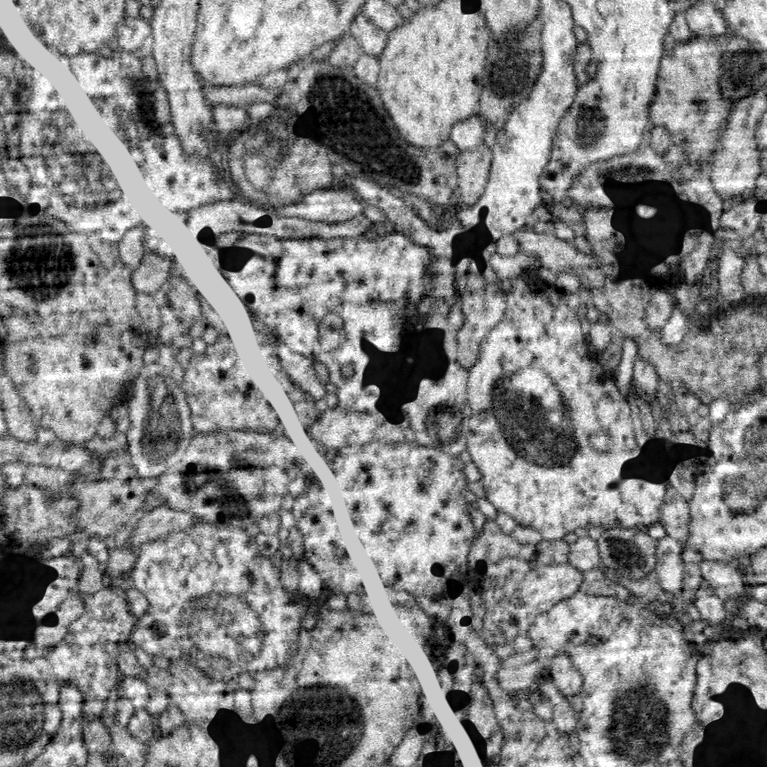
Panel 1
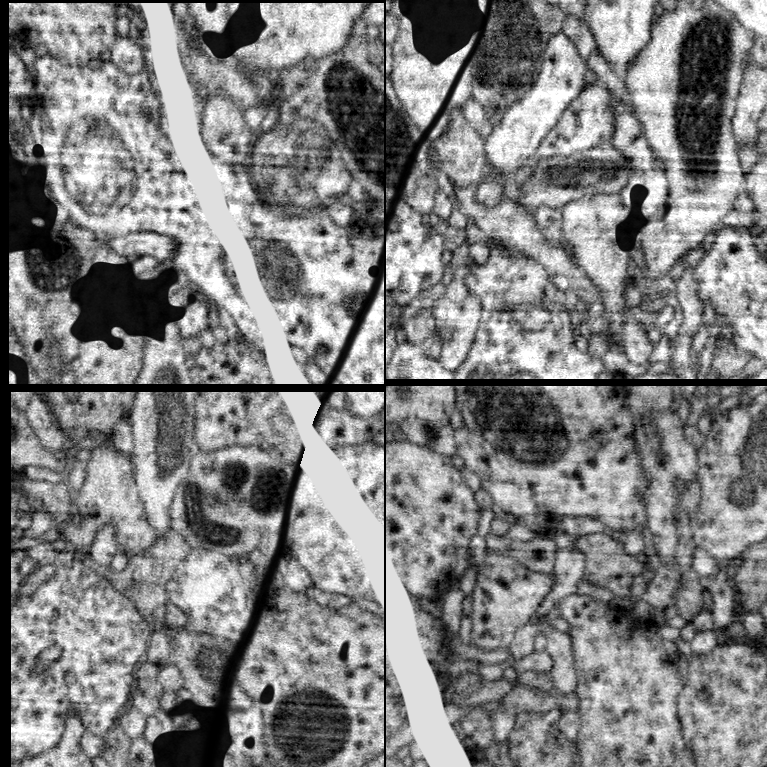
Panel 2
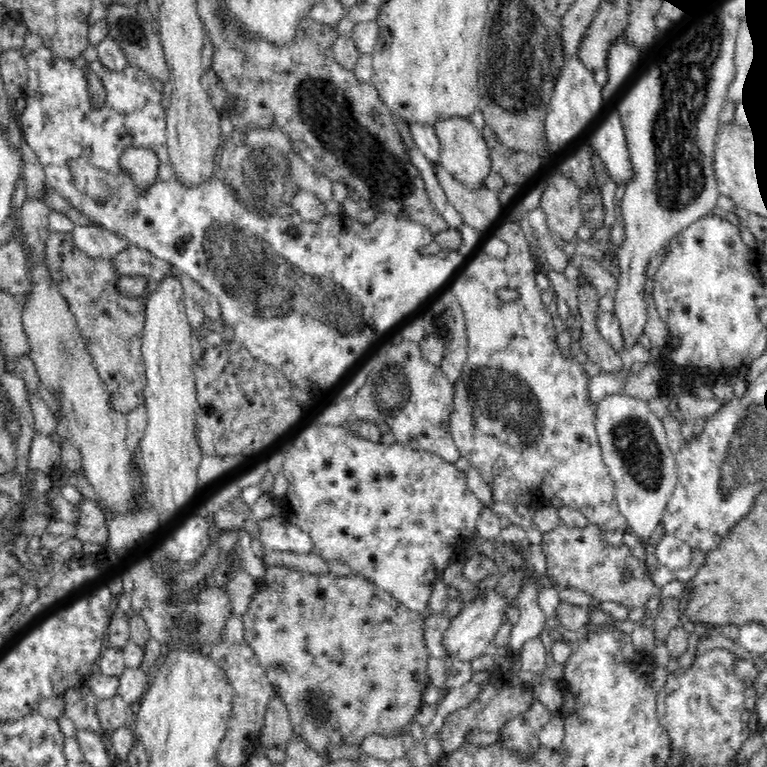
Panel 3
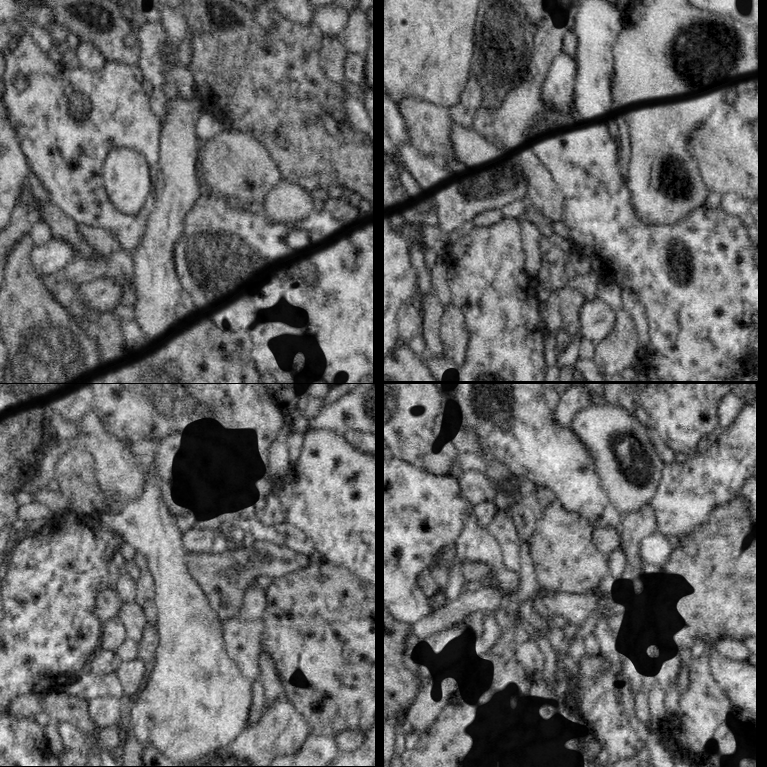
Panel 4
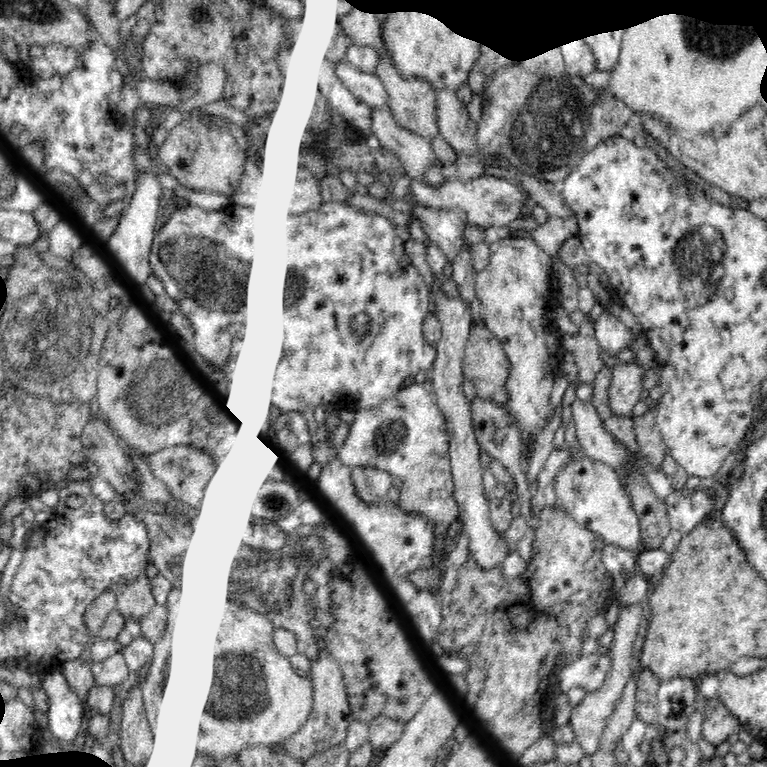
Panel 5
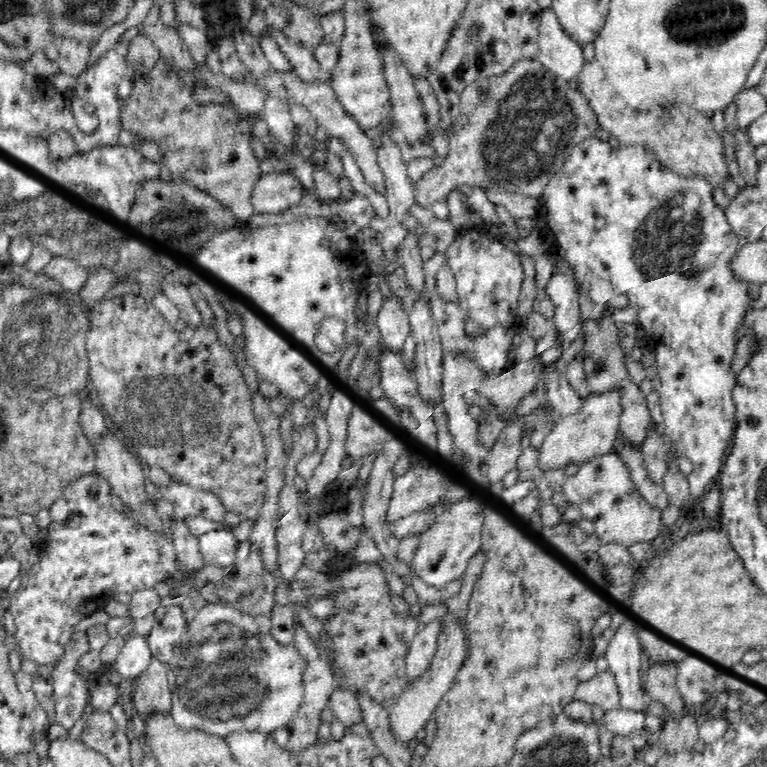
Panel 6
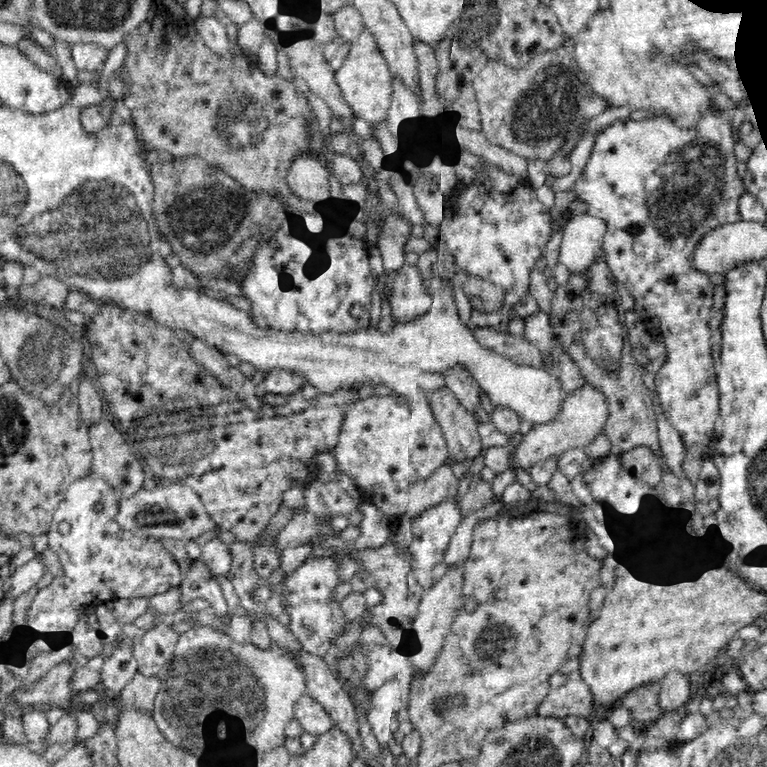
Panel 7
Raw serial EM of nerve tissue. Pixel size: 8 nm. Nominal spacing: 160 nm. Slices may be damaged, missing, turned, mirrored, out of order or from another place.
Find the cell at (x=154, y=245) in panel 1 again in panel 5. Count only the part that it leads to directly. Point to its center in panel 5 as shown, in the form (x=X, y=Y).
(x=20, y=228)

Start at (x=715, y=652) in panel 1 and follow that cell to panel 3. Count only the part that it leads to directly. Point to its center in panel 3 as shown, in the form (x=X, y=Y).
(x=701, y=708)

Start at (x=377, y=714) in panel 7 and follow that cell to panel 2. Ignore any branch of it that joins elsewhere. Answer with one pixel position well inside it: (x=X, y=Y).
(x=507, y=593)

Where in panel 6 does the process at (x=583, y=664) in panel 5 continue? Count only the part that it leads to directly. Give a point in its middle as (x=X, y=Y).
(x=625, y=655)

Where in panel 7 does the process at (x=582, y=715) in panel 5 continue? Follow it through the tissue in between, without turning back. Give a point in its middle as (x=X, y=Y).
(x=574, y=699)

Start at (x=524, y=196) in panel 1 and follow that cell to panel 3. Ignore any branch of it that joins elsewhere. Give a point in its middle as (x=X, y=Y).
(x=577, y=112)

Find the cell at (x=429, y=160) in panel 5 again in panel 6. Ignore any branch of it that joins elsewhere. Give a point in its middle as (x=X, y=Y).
(x=320, y=100)

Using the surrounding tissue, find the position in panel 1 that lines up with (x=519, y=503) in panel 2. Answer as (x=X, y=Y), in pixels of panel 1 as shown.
(x=526, y=504)

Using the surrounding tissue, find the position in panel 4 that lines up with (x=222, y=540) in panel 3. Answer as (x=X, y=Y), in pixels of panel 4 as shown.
(x=226, y=548)

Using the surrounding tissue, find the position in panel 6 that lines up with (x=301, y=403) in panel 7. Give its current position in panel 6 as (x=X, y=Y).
(x=298, y=383)

